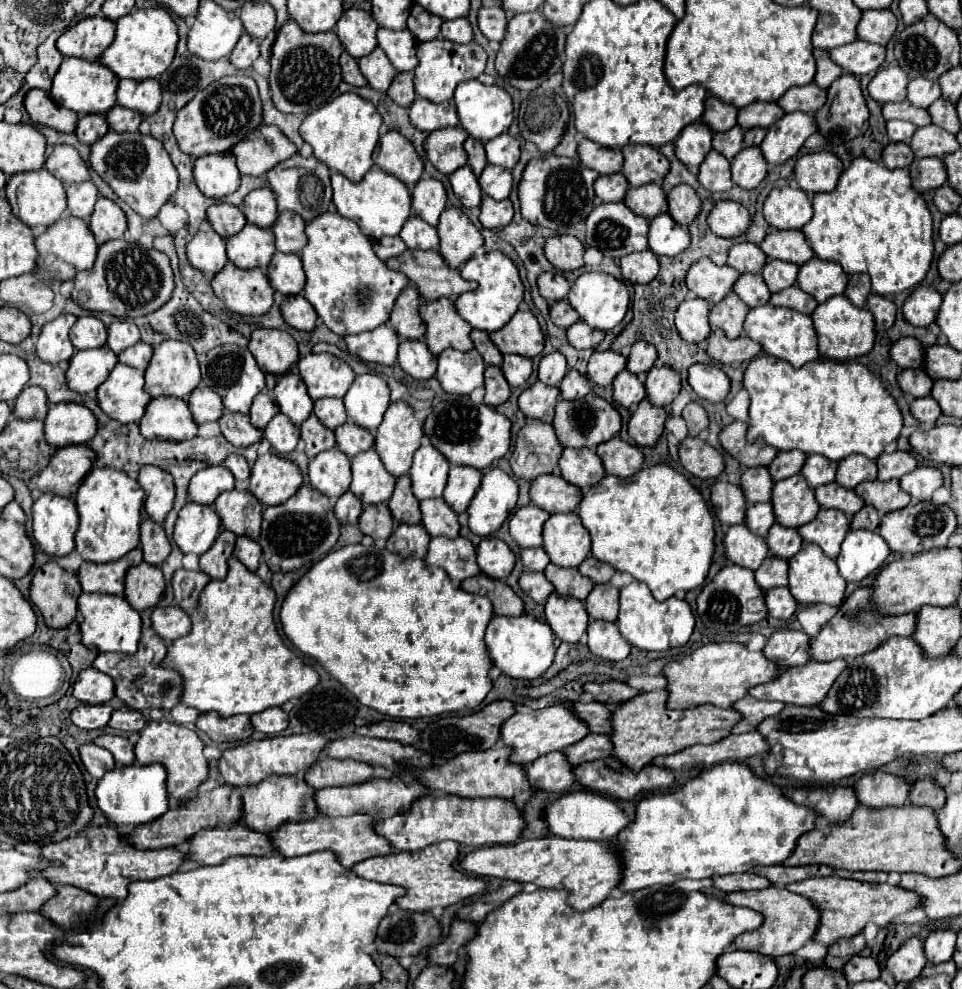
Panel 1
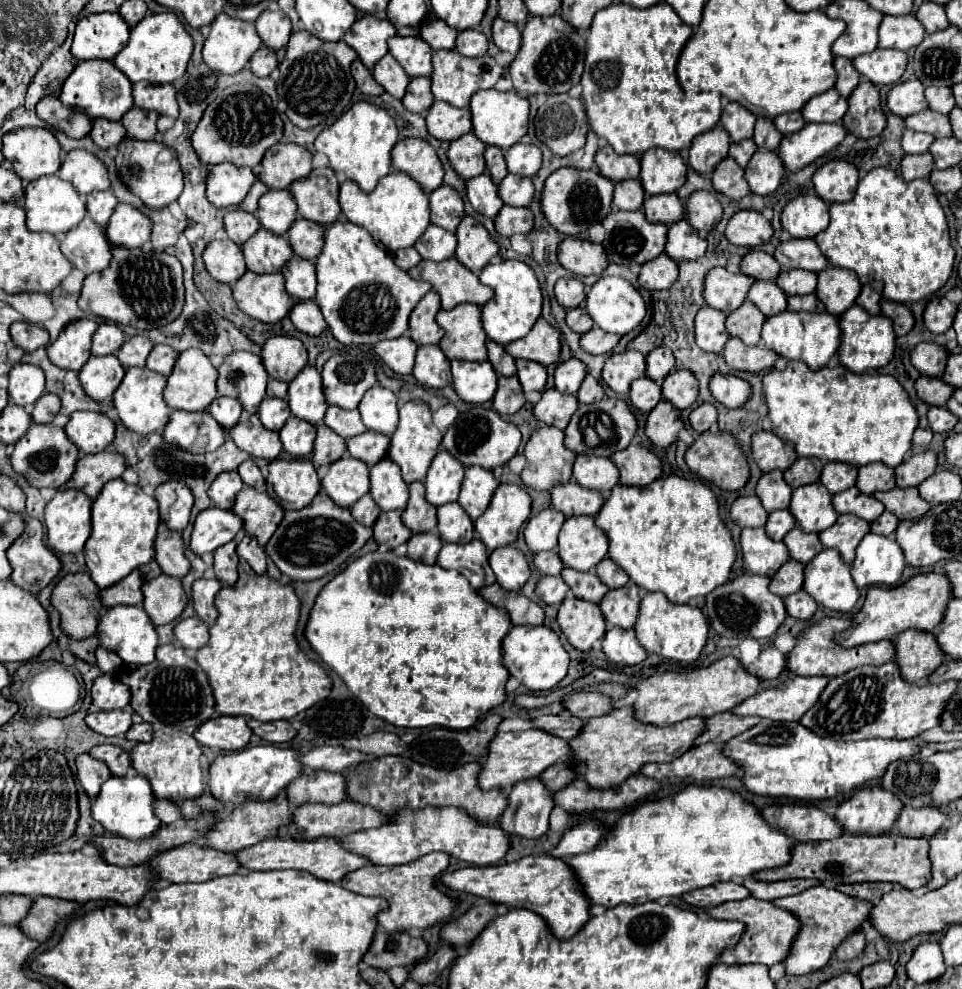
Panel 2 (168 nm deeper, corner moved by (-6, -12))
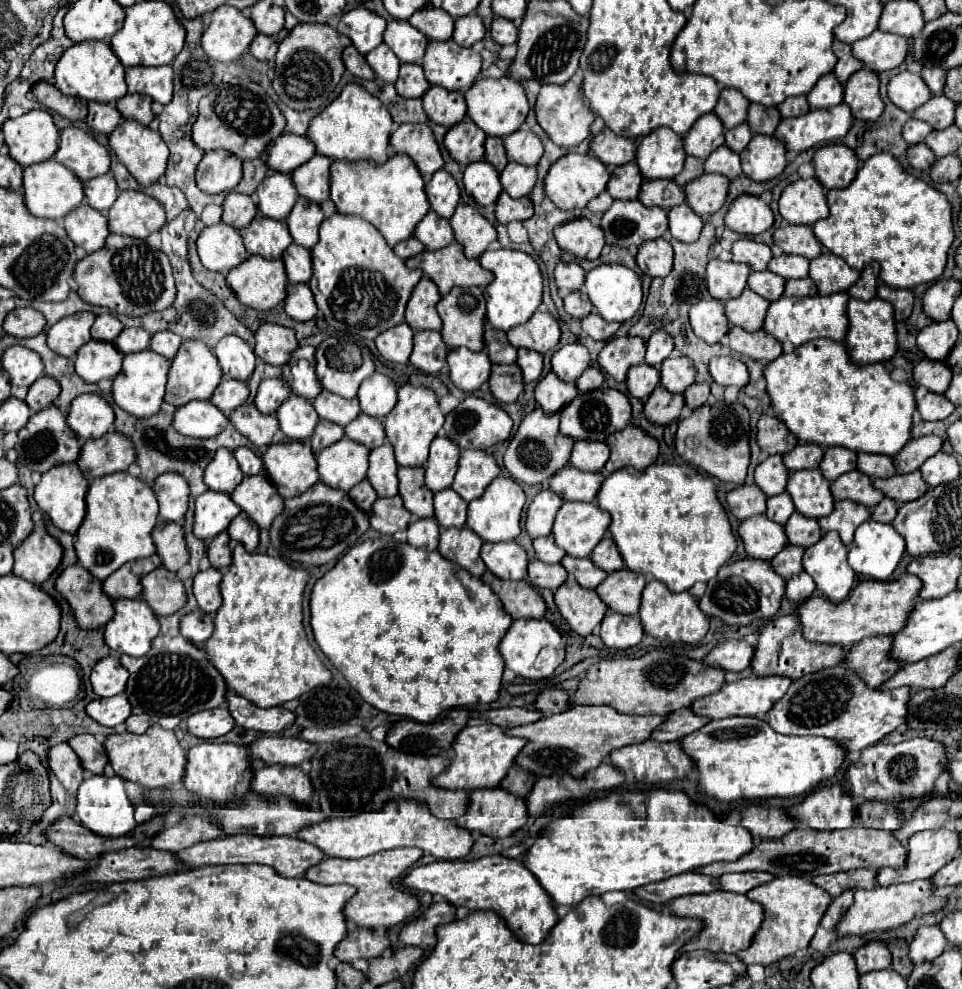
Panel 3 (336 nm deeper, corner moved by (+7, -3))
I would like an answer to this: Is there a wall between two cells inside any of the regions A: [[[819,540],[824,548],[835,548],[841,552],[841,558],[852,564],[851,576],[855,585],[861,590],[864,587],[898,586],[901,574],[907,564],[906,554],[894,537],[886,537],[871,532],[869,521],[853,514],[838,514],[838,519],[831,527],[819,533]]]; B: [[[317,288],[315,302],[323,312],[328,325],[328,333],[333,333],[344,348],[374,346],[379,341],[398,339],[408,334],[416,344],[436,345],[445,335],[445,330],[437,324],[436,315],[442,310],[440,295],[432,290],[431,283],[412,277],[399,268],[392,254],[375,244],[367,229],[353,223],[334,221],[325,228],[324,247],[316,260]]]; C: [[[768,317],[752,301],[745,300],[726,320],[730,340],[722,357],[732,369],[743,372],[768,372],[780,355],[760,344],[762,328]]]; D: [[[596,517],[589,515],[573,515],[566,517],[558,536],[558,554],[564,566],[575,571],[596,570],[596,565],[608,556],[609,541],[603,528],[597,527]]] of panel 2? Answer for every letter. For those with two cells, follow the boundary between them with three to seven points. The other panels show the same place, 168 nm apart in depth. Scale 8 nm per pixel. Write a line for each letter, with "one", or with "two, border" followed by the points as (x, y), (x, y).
A: two, border (870, 532), (856, 546), (852, 563)
B: two, border (431, 291), (410, 312), (407, 332)
C: two, border (730, 338), (738, 337), (747, 345), (759, 344)
D: one

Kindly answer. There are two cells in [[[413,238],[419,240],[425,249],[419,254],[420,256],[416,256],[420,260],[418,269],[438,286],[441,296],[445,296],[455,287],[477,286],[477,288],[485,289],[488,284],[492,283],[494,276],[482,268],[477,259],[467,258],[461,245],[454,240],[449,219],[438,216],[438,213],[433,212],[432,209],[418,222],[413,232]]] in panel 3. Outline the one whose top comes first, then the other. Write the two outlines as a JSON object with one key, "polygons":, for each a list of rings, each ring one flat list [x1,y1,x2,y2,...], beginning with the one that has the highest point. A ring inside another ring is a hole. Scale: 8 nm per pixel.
{"polygons":[[[431,209,418,222,413,238,419,240,424,249,434,251,448,246,454,240,454,235,449,219,438,216,438,213]],[[455,240,440,250,425,249,419,255,416,256,420,260,418,269,438,286,441,296,455,287,477,286,485,289,494,279,488,270,480,266,477,259,467,258]]]}

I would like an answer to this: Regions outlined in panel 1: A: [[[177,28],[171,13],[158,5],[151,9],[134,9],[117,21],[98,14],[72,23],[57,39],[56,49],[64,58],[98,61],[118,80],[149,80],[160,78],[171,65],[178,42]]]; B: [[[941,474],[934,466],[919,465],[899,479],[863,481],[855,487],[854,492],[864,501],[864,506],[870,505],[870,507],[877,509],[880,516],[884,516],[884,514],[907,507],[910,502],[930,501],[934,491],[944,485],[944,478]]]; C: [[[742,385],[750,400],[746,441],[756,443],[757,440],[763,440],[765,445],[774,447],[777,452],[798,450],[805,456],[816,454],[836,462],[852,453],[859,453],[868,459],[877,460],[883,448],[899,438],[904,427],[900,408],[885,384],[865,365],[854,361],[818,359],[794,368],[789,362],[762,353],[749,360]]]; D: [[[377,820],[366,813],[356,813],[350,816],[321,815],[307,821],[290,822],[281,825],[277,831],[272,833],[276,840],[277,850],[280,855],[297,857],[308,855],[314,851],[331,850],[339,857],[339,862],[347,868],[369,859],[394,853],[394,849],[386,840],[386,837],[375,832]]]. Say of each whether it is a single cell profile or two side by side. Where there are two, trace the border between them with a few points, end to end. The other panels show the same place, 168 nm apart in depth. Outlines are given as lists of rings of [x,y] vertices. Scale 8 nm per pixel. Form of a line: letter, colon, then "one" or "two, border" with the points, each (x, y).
A: two, border (114, 21), (112, 40), (97, 58), (98, 60)
B: two, border (899, 479), (899, 487), (912, 501)
C: one
D: one

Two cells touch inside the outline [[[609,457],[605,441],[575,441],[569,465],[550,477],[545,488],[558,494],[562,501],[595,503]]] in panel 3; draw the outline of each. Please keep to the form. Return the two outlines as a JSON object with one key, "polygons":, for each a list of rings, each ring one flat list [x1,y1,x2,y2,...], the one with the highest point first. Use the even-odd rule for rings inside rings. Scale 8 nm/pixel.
{"polygons":[[[578,440,573,444,569,465,581,472,601,473,609,457,605,441]],[[566,465,547,480,545,488,558,494,562,501,595,503,604,476,604,472,581,472]]]}

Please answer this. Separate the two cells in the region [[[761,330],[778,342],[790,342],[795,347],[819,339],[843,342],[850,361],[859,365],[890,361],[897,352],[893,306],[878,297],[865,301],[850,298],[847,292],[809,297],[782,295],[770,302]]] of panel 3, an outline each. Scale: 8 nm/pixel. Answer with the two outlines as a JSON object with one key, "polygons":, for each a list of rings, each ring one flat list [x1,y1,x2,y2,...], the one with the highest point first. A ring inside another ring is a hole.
{"polygons":[[[847,292,809,297,782,295,779,300,770,302,761,330,778,342,790,342,795,347,802,347,802,344,819,339,843,342,848,331,846,310,848,299,850,295]],[[878,297,869,301,850,298,846,310,848,331,843,344,850,361,859,365,890,361,897,352,897,330,893,306]]]}

